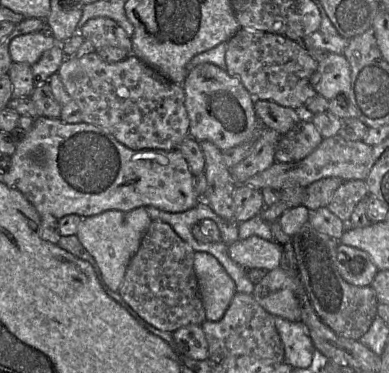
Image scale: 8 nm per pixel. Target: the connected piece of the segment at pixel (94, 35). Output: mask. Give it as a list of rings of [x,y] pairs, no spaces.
[[[96,17],[88,20],[80,29],[82,36],[90,41],[95,49],[117,47],[132,52],[132,41],[125,31],[112,19]]]

